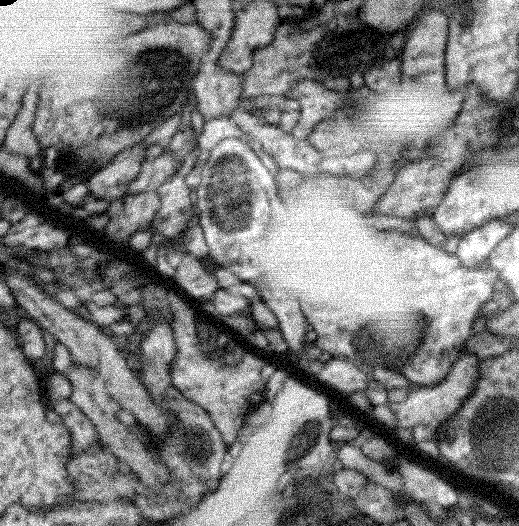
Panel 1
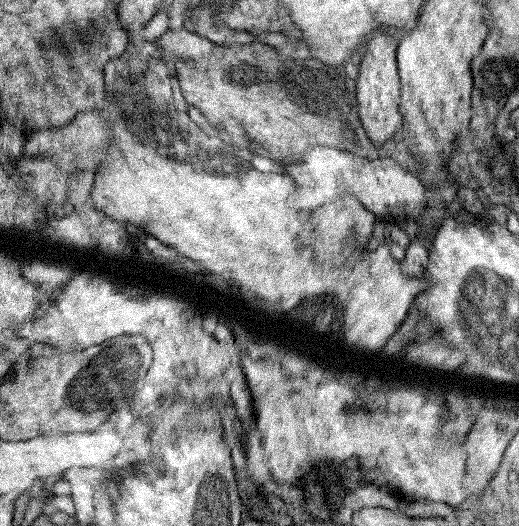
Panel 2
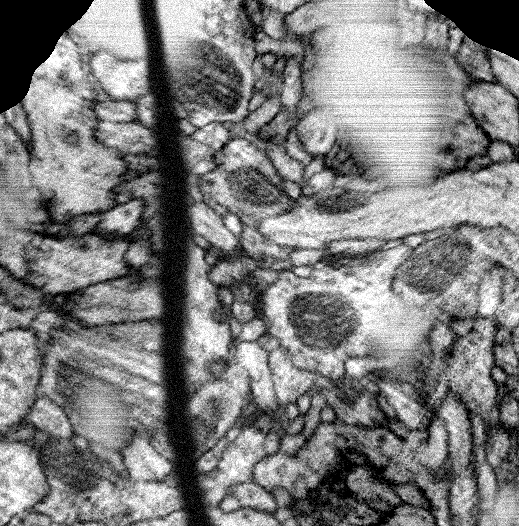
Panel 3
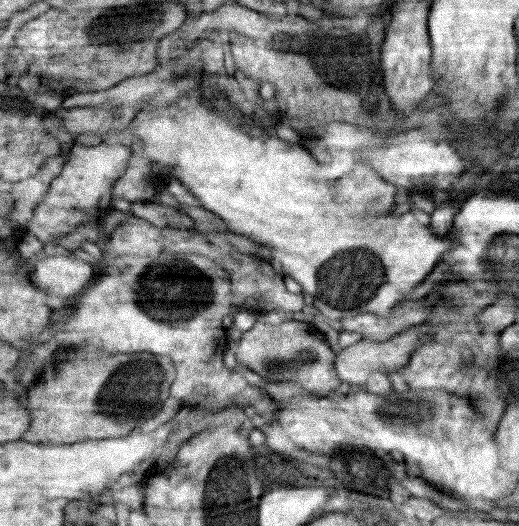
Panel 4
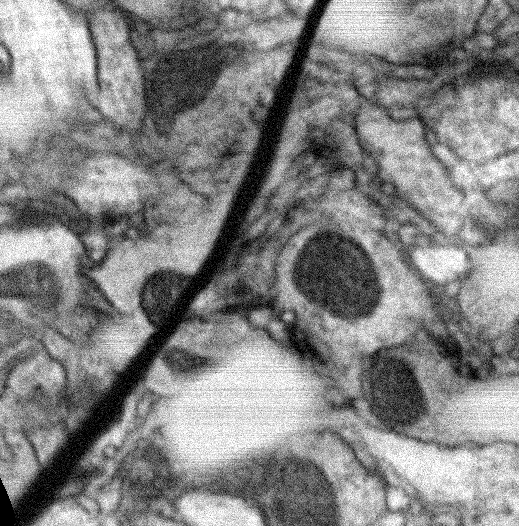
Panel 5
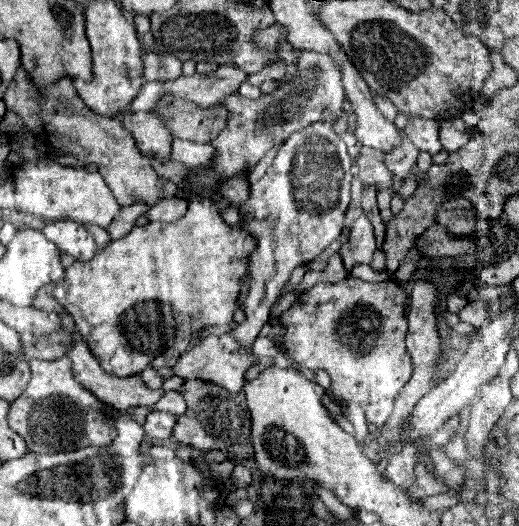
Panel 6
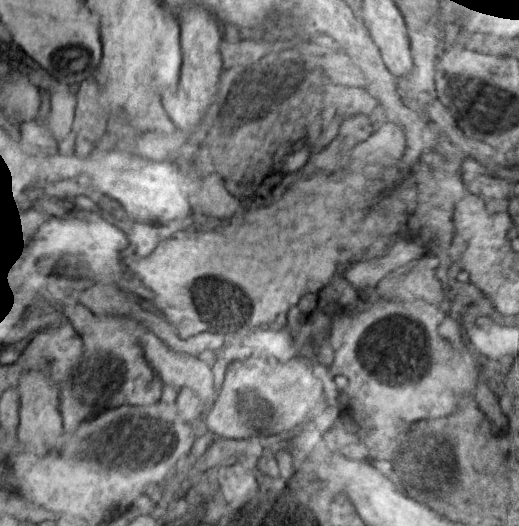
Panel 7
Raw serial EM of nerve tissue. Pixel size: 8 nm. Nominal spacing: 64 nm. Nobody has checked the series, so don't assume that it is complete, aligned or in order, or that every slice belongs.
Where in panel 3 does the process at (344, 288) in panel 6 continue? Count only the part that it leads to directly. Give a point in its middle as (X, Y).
(340, 308)

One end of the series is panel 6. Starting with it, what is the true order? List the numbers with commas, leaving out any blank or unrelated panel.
6, 1, 3, 7, 5, 4, 2

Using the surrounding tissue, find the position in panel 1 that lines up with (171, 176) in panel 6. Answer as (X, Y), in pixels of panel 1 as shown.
(376, 186)

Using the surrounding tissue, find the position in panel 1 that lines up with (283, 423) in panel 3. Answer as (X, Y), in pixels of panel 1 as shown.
(165, 257)

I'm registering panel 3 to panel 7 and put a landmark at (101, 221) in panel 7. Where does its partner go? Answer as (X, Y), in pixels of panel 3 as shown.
(70, 211)

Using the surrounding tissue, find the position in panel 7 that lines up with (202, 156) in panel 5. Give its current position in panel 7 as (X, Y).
(249, 170)

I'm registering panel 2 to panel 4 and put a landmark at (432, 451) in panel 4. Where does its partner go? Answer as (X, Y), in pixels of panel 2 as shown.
(392, 453)

